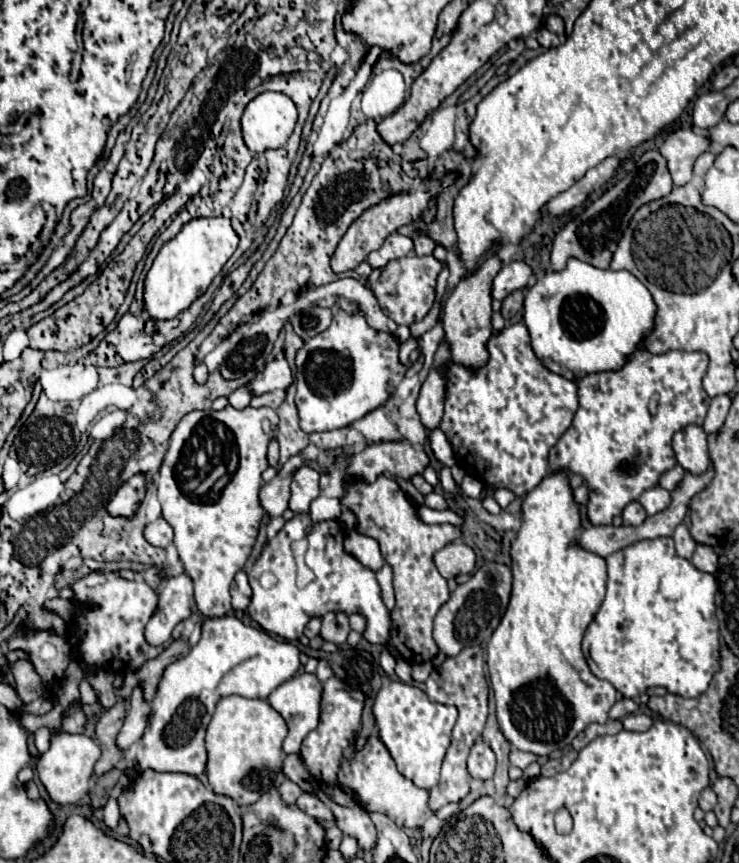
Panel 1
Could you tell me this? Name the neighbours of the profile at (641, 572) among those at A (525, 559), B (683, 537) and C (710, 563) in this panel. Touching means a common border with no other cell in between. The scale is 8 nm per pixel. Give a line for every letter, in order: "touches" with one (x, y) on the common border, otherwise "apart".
A: touches (599, 607)
B: touches (676, 551)
C: touches (700, 569)

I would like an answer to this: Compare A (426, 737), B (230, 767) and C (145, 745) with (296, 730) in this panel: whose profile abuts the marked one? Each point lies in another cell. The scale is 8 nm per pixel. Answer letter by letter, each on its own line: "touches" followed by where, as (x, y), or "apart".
A: apart
B: touches (284, 721)
C: touches (283, 683)

